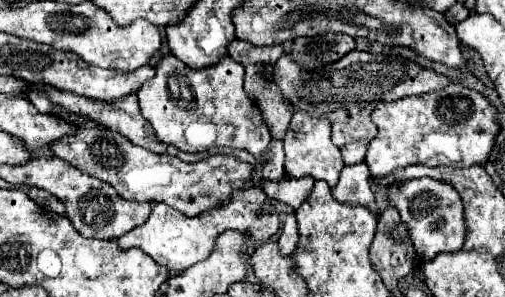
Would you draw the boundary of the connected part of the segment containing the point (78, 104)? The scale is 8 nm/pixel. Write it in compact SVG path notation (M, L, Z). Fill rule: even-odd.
M45 86L45 92L49 94L49 98L51 98L53 104L59 104L59 106L63 106L63 108L69 110L69 112L75 112L75 114L81 114L81 116L89 116L91 120L95 120L95 122L99 122L99 124L103 124L103 126L107 126L107 128L111 128L111 130L123 134L123 136L129 138L133 144L137 144L137 146L141 146L141 148L147 148L147 150L151 150L151 152L177 156L177 158L181 158L181 160L185 160L185 162L197 162L197 160L201 160L201 158L211 156L209 150L197 152L197 154L187 154L187 152L177 150L175 146L169 146L169 144L161 142L161 140L153 134L153 128L149 126L149 122L141 116L139 102L137 102L137 94L129 94L129 96L125 96L125 98L119 98L117 102L97 102L97 100L93 100L93 98L85 98L85 96L79 96L79 94L61 92L61 90L51 88L51 86Z

